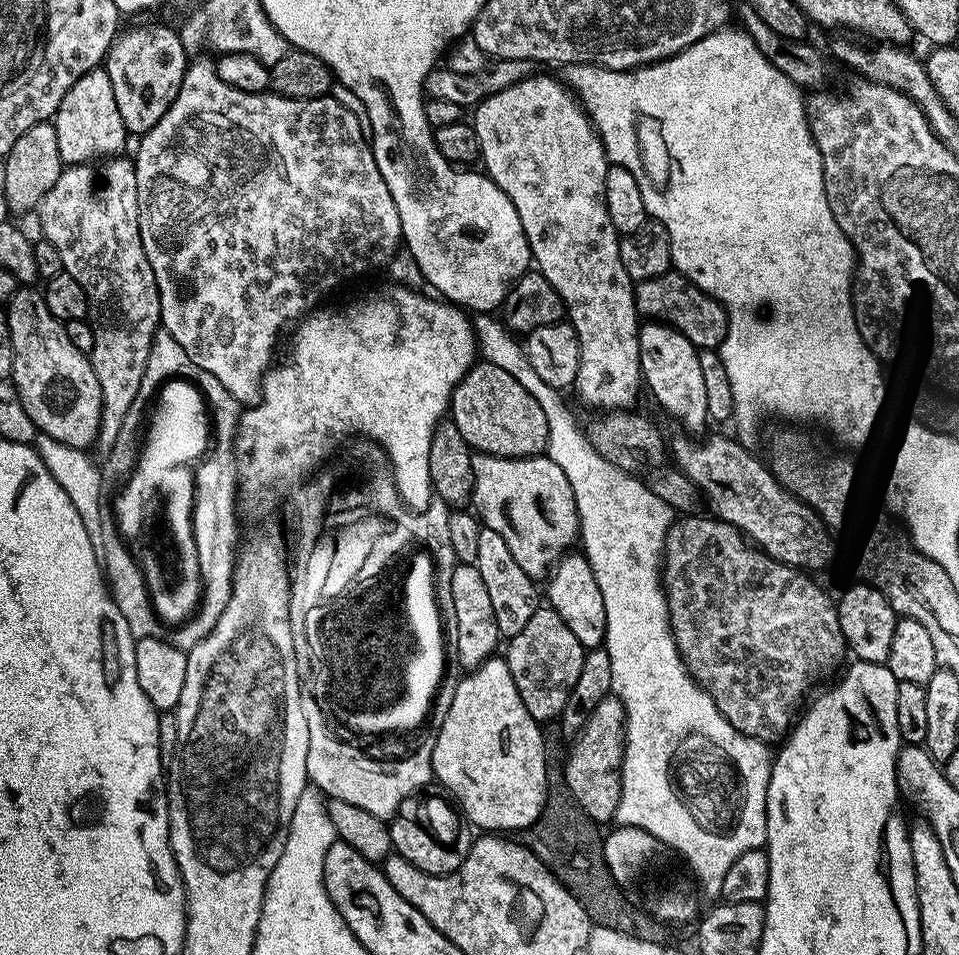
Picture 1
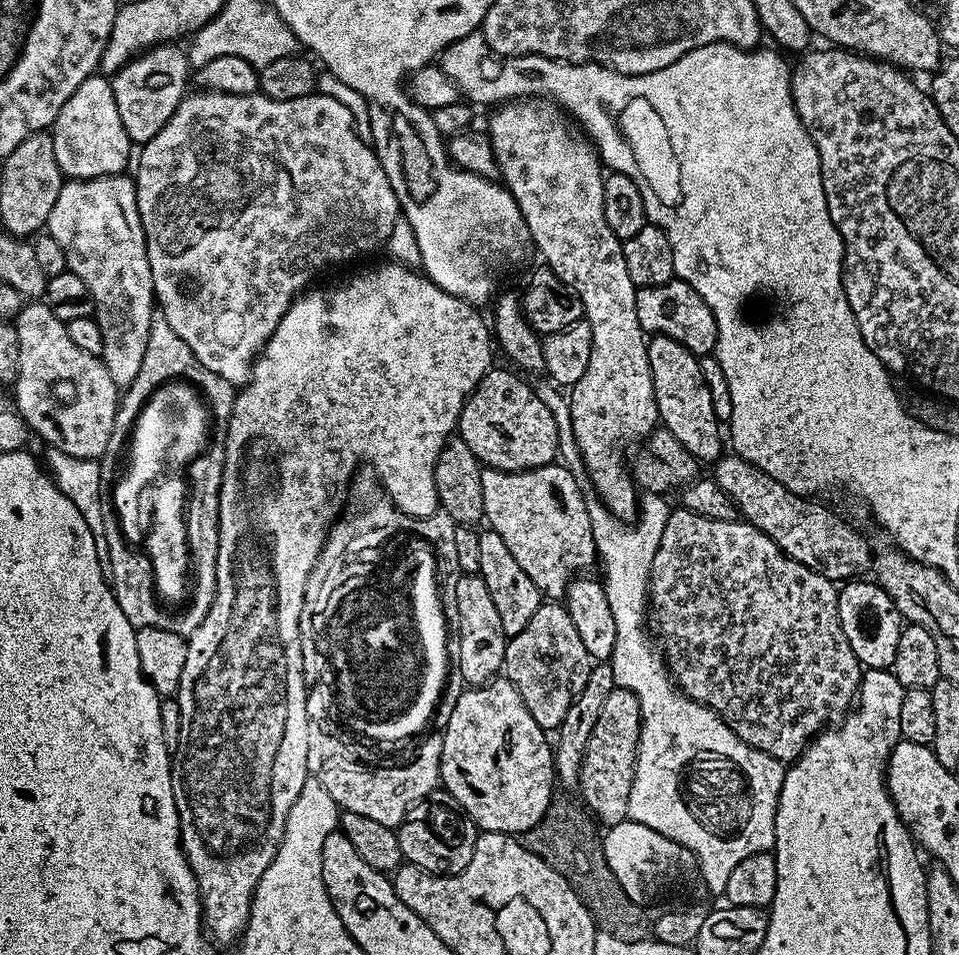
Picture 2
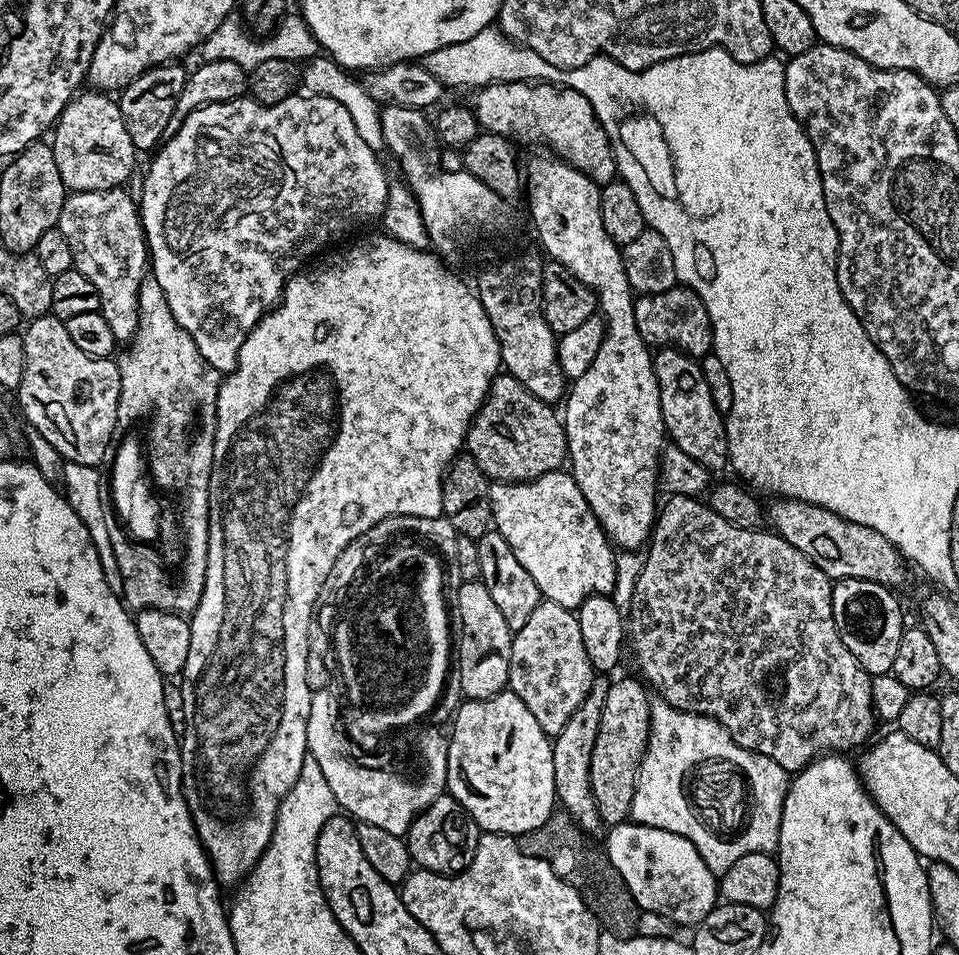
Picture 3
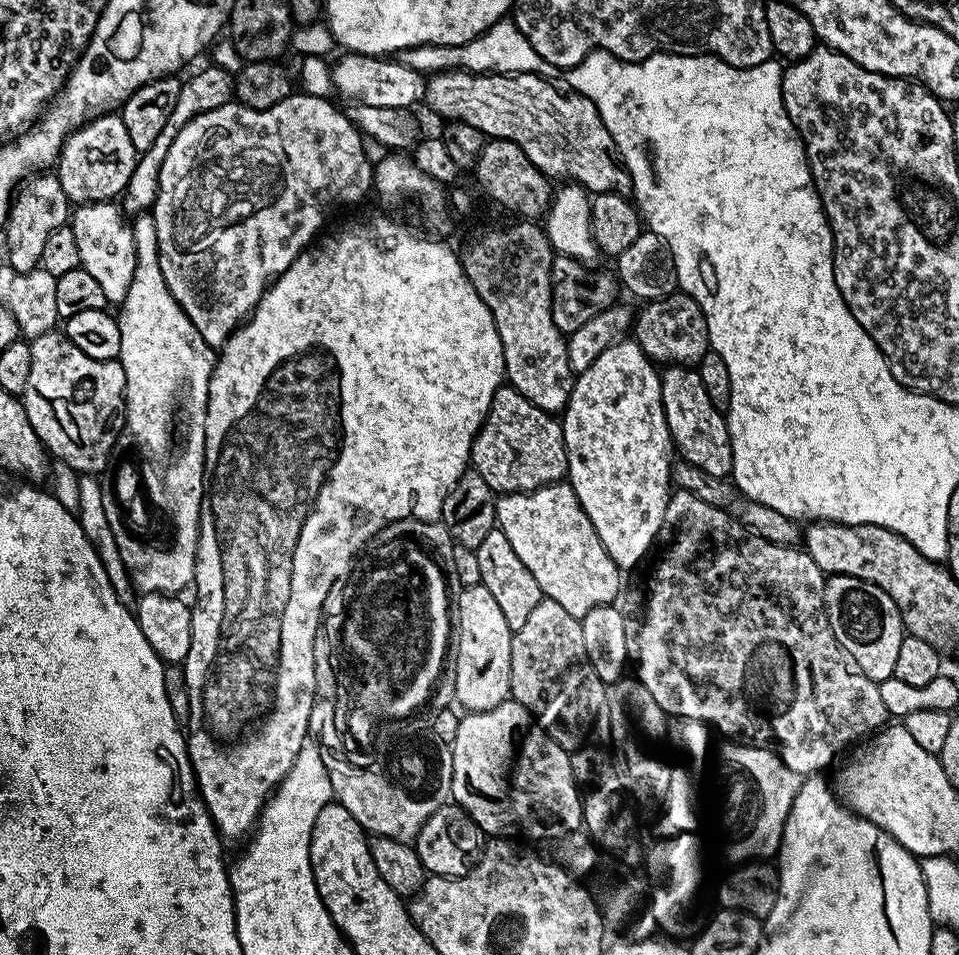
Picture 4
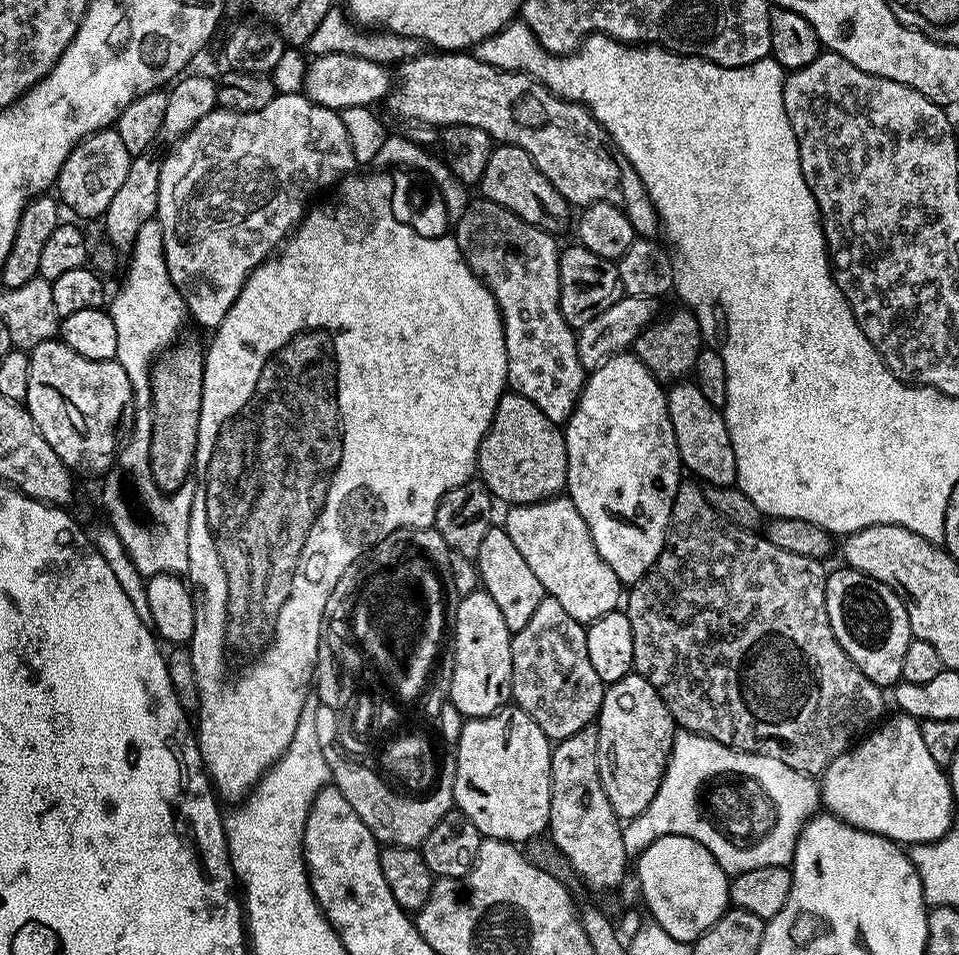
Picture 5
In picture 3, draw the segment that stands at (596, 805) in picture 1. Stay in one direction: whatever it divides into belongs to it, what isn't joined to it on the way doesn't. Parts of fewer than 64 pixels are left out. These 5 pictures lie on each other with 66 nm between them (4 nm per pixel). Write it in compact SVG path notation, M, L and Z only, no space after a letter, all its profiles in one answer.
M613 679L609 683L602 706L602 726L598 726L598 738L594 742L590 762L592 793L603 823L605 820L608 826L625 823L630 804L626 799L626 788L624 792L624 768L639 769L644 750L648 747L648 731L652 721L649 689L639 679L636 680Z

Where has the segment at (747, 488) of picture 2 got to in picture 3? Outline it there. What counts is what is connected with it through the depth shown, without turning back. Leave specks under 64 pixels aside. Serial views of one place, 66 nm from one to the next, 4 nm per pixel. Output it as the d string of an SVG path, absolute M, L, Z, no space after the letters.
M776 498L766 508L766 520L777 536L781 536L794 550L798 550L818 570L827 574L829 580L869 580L875 584L883 584L893 590L899 589L904 580L906 561L900 551L891 544L878 530L870 530L870 526L862 526L858 522L850 522L822 506L814 506L805 500L785 500Z

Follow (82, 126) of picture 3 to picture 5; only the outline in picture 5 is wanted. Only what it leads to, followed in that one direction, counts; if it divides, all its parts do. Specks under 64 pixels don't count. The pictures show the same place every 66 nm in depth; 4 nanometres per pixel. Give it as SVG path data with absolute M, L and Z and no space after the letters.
M115 127L104 128L91 136L85 136L66 158L56 179L54 188L58 193L59 203L76 216L103 217L114 194L118 194L122 182L126 182L126 174L130 174L132 158L126 145L122 143L122 138L118 138Z

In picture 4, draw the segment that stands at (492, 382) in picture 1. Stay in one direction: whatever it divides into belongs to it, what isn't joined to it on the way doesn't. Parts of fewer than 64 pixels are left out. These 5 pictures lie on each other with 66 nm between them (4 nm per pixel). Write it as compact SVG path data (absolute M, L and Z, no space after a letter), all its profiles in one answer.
M502 386L490 402L490 410L472 443L471 467L497 494L533 492L547 484L561 483L568 475L568 455L564 441L564 425L553 413L542 410L511 386Z

